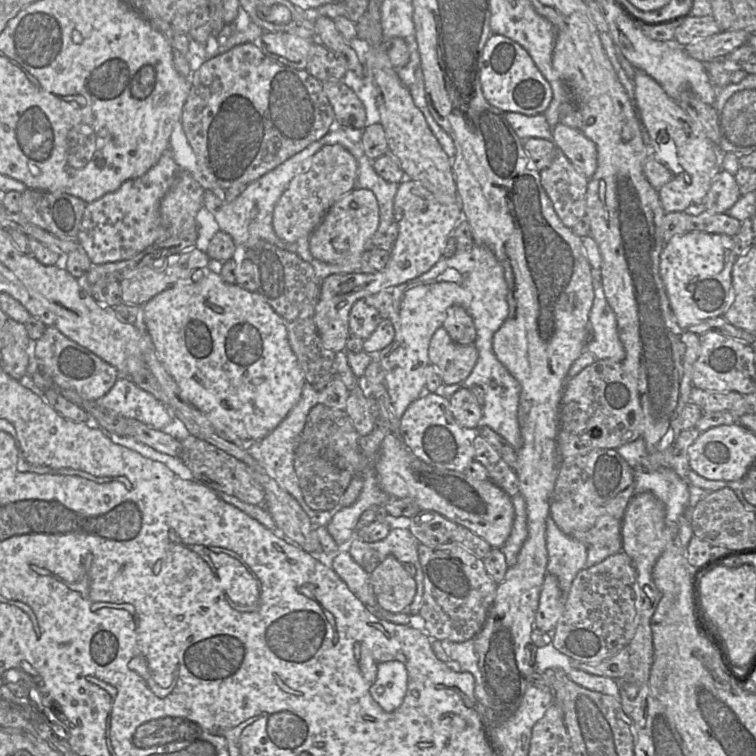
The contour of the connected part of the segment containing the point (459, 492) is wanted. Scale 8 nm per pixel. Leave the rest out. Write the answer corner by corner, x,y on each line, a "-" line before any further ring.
387,434
375,459
380,488
393,498
414,501
422,511
435,511
483,538
492,548
501,549
514,522
511,497
491,479
477,481
458,472
425,463
416,457
400,436

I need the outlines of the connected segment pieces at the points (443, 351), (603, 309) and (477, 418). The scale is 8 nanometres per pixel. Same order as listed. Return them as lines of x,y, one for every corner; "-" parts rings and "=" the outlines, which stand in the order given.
443,325
431,337
428,355
444,385
461,384
472,372
478,350
473,344
461,345
454,342
=
592,269
592,278
594,300
589,314
592,339
586,345
586,349
597,360
610,359
622,362
625,358
625,349
619,339
615,314
604,295
600,270
=
462,386
451,397
450,410
465,430
477,430
482,424
483,409
469,388

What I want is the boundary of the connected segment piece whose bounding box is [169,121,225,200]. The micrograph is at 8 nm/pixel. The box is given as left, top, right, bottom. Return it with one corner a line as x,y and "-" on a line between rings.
181,121
176,122
173,127
169,149
179,170
190,173
204,190
211,190
220,200
224,200
225,191
213,186
201,173
195,153
187,140

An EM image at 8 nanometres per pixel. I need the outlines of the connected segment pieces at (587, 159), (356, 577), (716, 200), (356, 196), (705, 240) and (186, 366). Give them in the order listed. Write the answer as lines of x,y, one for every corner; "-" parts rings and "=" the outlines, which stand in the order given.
559,122
552,129
552,141
586,178
593,176
597,168
597,149
579,129
=
337,551
332,556
331,568
375,616
395,624
408,625
410,623
410,614
408,612
393,613
379,606
370,575
355,562
348,551
=
720,170
711,183
702,207
711,213
726,213
740,197
735,176
=
354,188
338,199
327,211
309,238
313,258
329,264
358,264
365,257
365,244
379,225
378,202
369,189
=
700,231
674,235
663,246
660,254
659,272
665,287
670,308
682,329
702,322
705,319
723,316
733,301
732,267
737,259
732,237
725,234
712,234
=
205,267
197,269
191,278
179,280
173,286
140,306
142,307
144,323
155,346
157,356
164,368
175,380
183,397
204,414
218,432
230,440
250,442
264,438
281,423
299,401
306,380
303,369
290,347
286,323
257,291
249,292
239,287
236,283
226,283
220,274
212,272
208,267

